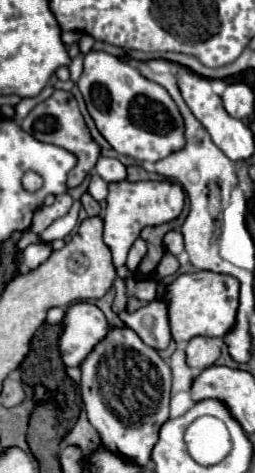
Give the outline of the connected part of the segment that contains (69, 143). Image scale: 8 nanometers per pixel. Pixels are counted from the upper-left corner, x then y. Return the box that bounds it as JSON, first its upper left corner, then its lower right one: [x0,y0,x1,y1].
[22,91,100,189]

